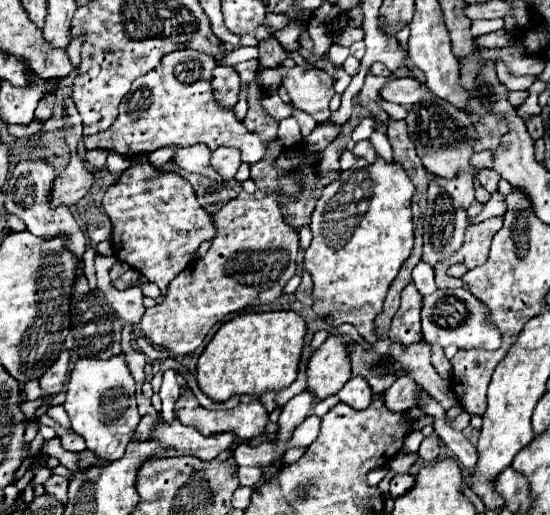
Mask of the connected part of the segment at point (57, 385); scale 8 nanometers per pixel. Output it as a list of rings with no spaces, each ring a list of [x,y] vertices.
[[[63,350],[61,356],[57,358],[57,362],[43,374],[41,378],[41,390],[55,394],[63,388],[63,384],[67,382],[67,374],[69,374],[69,350]]]

